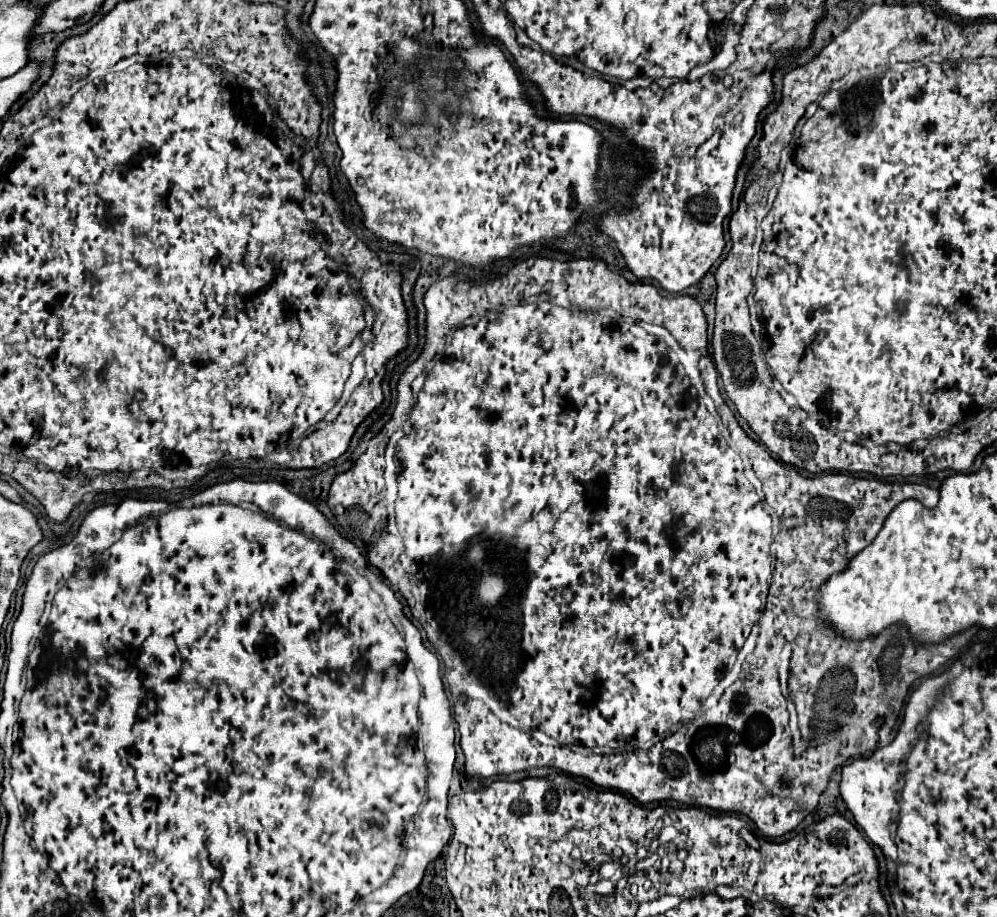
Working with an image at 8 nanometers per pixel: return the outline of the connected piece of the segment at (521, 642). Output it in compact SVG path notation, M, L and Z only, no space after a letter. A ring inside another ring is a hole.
M529 257L525 260L520 260L512 269L509 270L509 273L505 273L501 276L496 277L492 280L477 281L474 283L467 282L461 279L455 279L455 276L448 276L445 279L441 279L439 283L431 285L429 291L425 293L425 309L427 309L427 339L425 339L425 349L423 353L419 355L417 361L413 361L401 375L399 383L397 383L397 398L395 403L395 408L392 414L391 419L387 422L384 428L372 438L367 447L367 451L357 459L357 463L337 475L331 483L331 491L329 491L329 509L333 511L337 523L343 527L343 535L351 541L363 541L365 547L367 547L367 561L371 565L375 565L385 577L389 583L393 583L399 593L407 599L409 607L411 607L411 613L415 613L415 617L419 619L421 627L425 629L427 633L427 639L429 643L437 649L437 655L441 657L441 661L445 663L445 679L449 683L449 693L451 693L451 701L453 701L453 719L457 721L459 725L459 733L461 733L461 749L465 753L465 771L469 775L469 779L491 779L495 775L509 775L509 773L517 773L517 771L527 771L531 767L557 767L557 769L563 769L571 775L577 775L577 777L587 777L591 779L595 785L599 787L605 787L605 789L617 789L617 791L625 791L629 795L633 795L639 803L651 803L651 801L667 801L667 799L673 799L673 801L679 801L687 807L709 807L709 809L715 809L715 811L735 811L735 813L743 813L747 815L751 821L755 821L755 825L759 827L759 831L765 835L765 837L781 837L789 831L793 831L809 813L815 811L817 803L819 803L819 797L821 793L825 791L825 787L829 785L829 779L835 771L835 767L843 767L847 761L853 761L851 757L855 759L863 759L863 757L869 757L871 753L875 753L875 749L887 745L893 741L893 729L897 725L897 719L899 719L899 713L901 713L901 707L905 703L905 697L909 693L909 687L923 679L923 677L929 677L933 675L939 667L943 667L949 659L957 657L960 654L962 649L965 649L970 640L978 632L979 628L973 626L963 633L959 633L957 637L945 641L945 643L939 643L939 645L913 645L911 637L909 637L909 631L901 625L901 627L891 627L891 629L885 629L879 637L875 639L867 639L867 641L845 641L841 637L835 637L831 631L827 631L823 625L819 625L817 621L817 603L815 603L815 593L817 589L837 571L843 569L843 565L859 551L863 549L867 543L871 543L875 539L875 535L879 533L879 529L883 527L883 521L885 517L891 513L891 509L895 505L899 505L903 499L919 499L921 503L931 503L931 507L937 505L939 501L939 491L937 489L931 489L927 485L919 485L919 483L887 483L887 481L881 481L881 479L861 479L861 477L851 477L851 475L843 475L843 473L827 473L827 475L821 475L821 477L803 477L793 465L787 465L787 463L779 463L777 459L771 457L771 453L767 449L763 449L757 441L753 441L745 431L743 427L739 425L737 417L733 415L733 411L729 409L729 405L725 403L723 395L719 393L719 387L717 387L717 371L713 369L713 363L711 363L711 357L707 353L707 319L705 319L705 313L701 309L701 303L691 297L691 295L677 295L677 297L663 297L655 287L651 285L643 285L643 283L629 283L623 275L611 271L607 267L605 261L601 259L575 259L575 261L565 261L560 262L556 259L550 259L545 257ZM551 289L551 295L557 295L557 291L563 291L567 293L567 297L571 297L571 305L579 307L579 309L591 309L595 313L589 313L589 311L579 311L579 309L567 309L567 307L561 307L561 305L555 305L551 301L531 301L531 303L525 303L523 299L537 296L541 293L549 293ZM483 307L487 313L477 321L477 323L471 323L471 325L463 325L463 329L455 329L455 337L451 339L451 343L447 345L445 337L449 335L451 327L455 323L463 323L465 319L469 319L477 309ZM603 307L611 307L609 311L601 311ZM441 345L447 345L445 349L445 355L443 359L439 359L433 369L432 365L429 364L429 361L435 357L435 353L441 351ZM457 565L457 573L453 571L453 567ZM409 573L419 573L419 577L423 577L423 581L419 581L419 589L415 589L415 593L411 593L411 577ZM485 573L493 573L493 575L501 575L505 579L505 595L495 603L495 605L483 605L479 601L479 597L475 597L475 593L479 593L479 579L485 575ZM441 591L443 591L443 603L431 603L431 599L439 599L441 597ZM783 681L787 685L787 693L791 693L791 701L795 705L795 711L797 711L797 727L795 731L791 729L791 717L787 717L787 699L783 697ZM708 725L724 725L730 729L721 729L721 737L709 737L705 735L705 731L700 729L701 727Z

